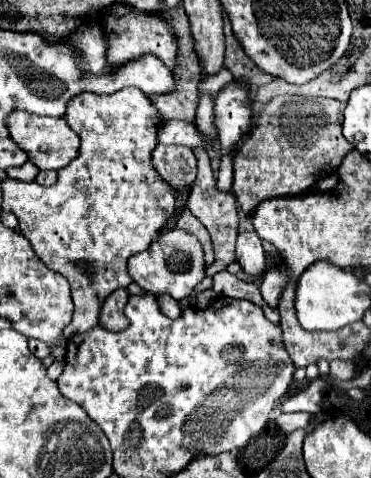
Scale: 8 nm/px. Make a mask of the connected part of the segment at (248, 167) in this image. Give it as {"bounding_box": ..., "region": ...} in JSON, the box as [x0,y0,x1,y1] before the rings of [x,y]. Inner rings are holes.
{"bounding_box":[232,96,355,214],"region":[[[277,96],[257,116],[255,128],[243,140],[233,168],[232,190],[245,214],[251,214],[263,200],[297,196],[317,180],[333,174],[343,156],[355,146],[343,136],[343,102],[331,98]]]}

